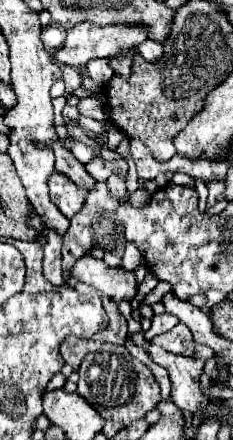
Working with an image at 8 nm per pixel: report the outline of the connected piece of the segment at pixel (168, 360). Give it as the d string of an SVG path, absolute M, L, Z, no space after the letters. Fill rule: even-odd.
M158 345L148 347L148 355L154 363L164 367L172 381L172 401L182 411L196 413L200 407L208 405L208 399L200 393L200 375L204 369L202 359L190 359L164 351Z

